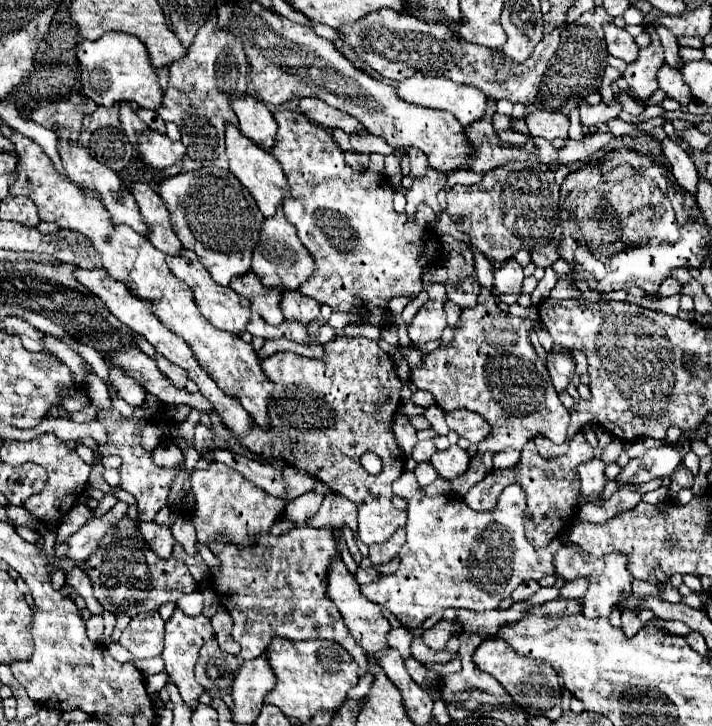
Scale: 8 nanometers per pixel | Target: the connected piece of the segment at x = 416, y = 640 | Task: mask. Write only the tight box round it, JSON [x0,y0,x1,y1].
[411,637,459,663]

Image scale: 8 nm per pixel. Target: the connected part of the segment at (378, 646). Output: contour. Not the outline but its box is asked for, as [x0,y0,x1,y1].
[325,559,391,655]

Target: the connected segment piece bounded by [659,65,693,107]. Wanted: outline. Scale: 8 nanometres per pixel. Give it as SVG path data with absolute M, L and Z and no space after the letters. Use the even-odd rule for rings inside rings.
M663 65L659 69L659 87L673 99L677 99L683 107L687 107L691 101L693 101L693 95L691 95L691 89L687 87L687 83L683 81L681 73L671 69L669 65Z

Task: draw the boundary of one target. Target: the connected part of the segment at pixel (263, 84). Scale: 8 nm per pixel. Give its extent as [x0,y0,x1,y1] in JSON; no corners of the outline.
[219,3,471,173]

